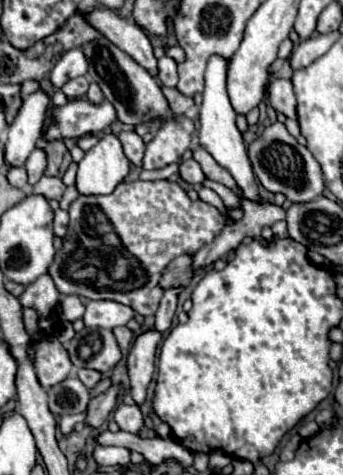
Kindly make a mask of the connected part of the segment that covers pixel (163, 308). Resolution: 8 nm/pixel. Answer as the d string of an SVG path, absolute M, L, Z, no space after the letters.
M171 287L171 289L165 291L163 301L161 301L161 305L159 305L157 313L155 313L155 331L165 333L171 327L181 293L183 293L183 287Z

